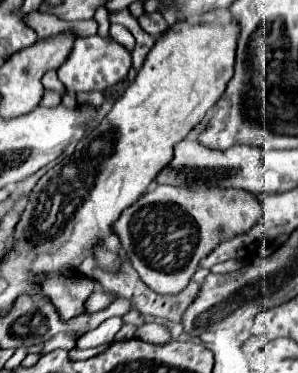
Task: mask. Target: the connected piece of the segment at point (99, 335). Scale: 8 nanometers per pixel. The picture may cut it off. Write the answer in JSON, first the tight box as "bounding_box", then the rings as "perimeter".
{"bounding_box":[76,318,122,348],"perimeter":[[[108,318],[100,328],[88,332],[86,336],[82,336],[76,344],[76,348],[94,348],[94,346],[102,346],[106,342],[112,342],[116,332],[122,326],[122,318]]]}

